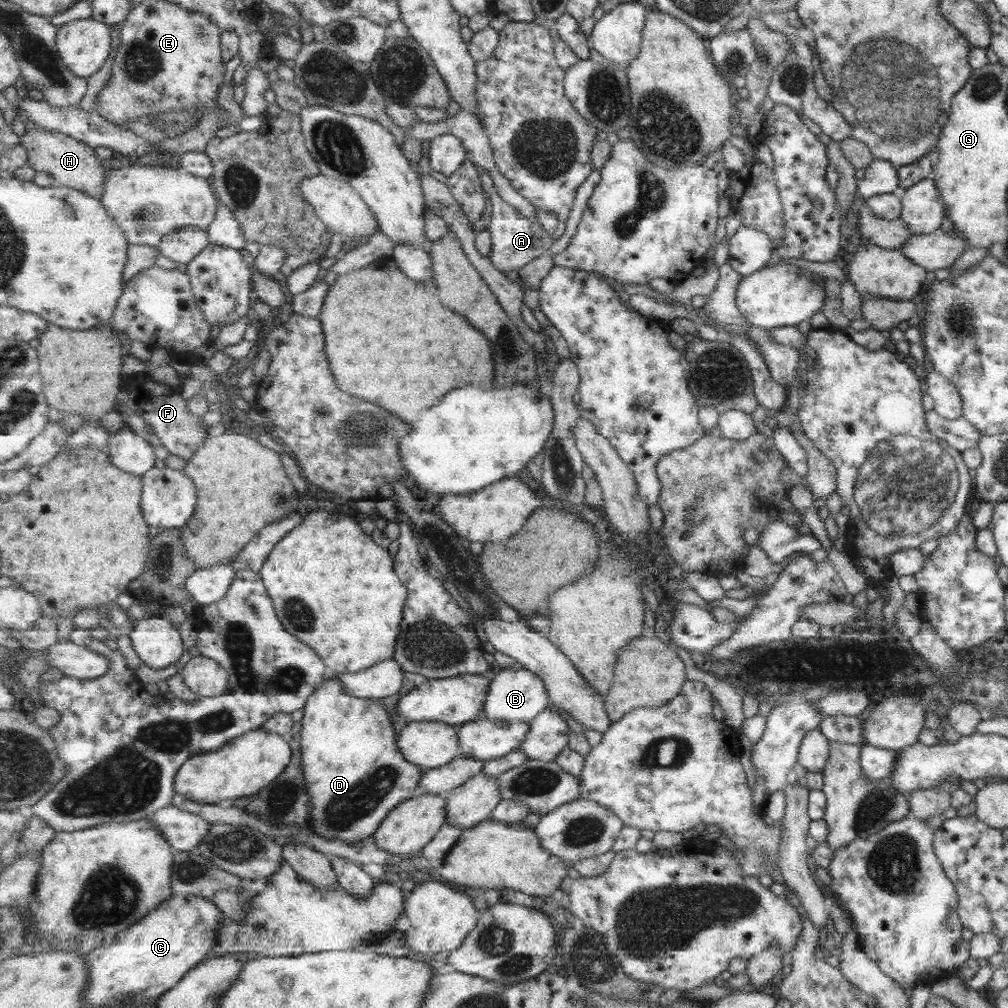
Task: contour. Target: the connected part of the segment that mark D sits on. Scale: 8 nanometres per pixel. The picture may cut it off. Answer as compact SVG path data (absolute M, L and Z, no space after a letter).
M340 678L326 680L310 697L301 720L302 767L308 793L312 796L310 829L331 840L357 844L374 835L387 815L400 803L418 794L418 784L425 772L411 764L397 744L391 714L379 699L357 698L346 693Z

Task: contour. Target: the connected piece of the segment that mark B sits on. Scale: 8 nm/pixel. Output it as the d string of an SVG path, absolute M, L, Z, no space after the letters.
M524 667L520 670L502 669L491 681L484 718L493 722L530 723L549 708L550 703L545 681L537 673Z

